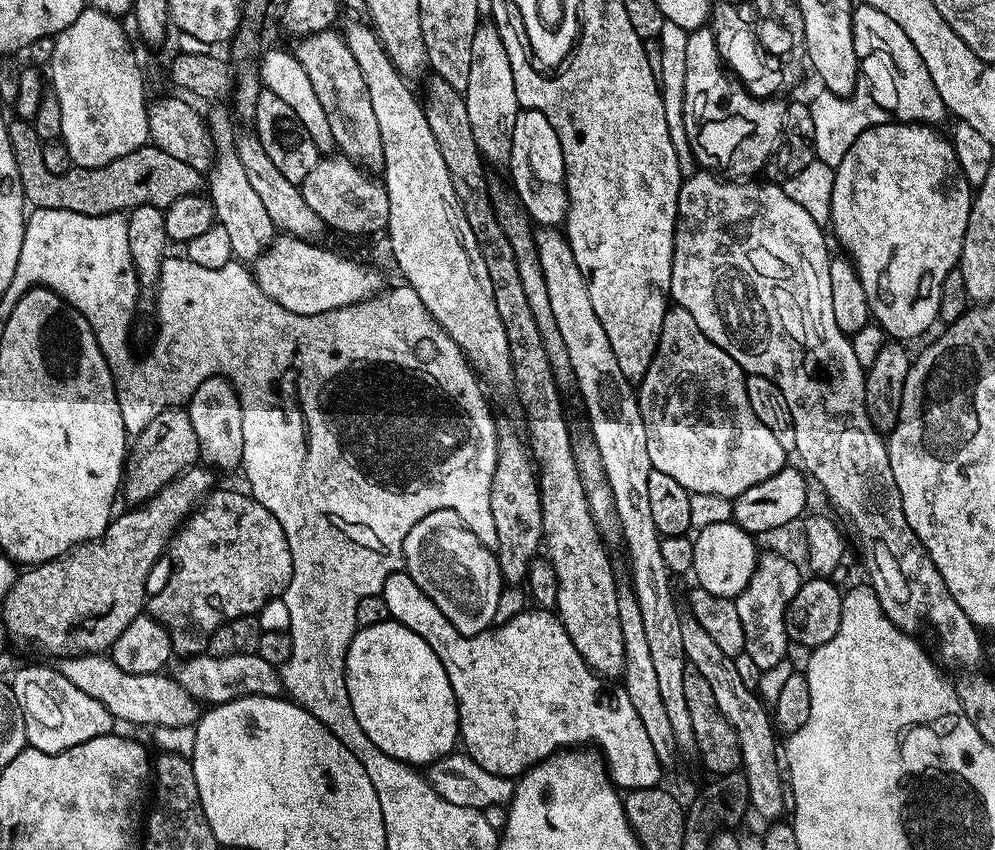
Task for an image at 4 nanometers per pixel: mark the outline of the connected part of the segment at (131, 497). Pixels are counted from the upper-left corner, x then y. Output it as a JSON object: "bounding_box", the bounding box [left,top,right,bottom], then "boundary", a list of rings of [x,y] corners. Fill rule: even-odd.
{"bounding_box":[122,407,200,506],"boundary":[[[183,407],[164,408],[162,414],[158,414],[158,418],[151,420],[141,432],[135,433],[131,441],[122,481],[122,500],[128,506],[143,505],[199,460],[200,443],[187,411]]]}

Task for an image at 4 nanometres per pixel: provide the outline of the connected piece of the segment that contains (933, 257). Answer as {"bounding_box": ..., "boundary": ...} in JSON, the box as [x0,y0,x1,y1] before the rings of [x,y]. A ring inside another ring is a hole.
{"bounding_box":[830,122,974,342],"boundary":[[[885,122],[875,124],[868,128],[846,150],[846,158],[834,169],[834,190],[832,191],[832,219],[830,221],[830,232],[836,235],[836,240],[841,244],[843,251],[851,260],[858,278],[862,282],[862,290],[866,290],[868,305],[872,311],[872,320],[879,324],[893,341],[909,342],[915,336],[920,336],[932,323],[937,323],[940,315],[940,299],[942,298],[942,282],[946,282],[946,274],[957,271],[960,255],[962,254],[962,238],[966,238],[966,222],[970,218],[970,206],[974,195],[973,185],[962,174],[958,166],[958,158],[952,149],[952,141],[947,135],[939,136],[937,129],[922,124],[905,124],[903,122]]]}

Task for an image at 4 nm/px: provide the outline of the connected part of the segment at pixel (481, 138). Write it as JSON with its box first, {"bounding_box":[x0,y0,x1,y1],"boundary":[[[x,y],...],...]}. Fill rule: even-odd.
{"bounding_box":[464,22,522,165],"boundary":[[[482,22],[474,30],[474,42],[470,49],[470,82],[466,82],[464,101],[466,114],[470,114],[470,126],[474,129],[474,142],[489,165],[507,165],[514,138],[516,115],[522,111],[518,94],[514,94],[514,70],[510,70],[510,58],[495,24]]]}

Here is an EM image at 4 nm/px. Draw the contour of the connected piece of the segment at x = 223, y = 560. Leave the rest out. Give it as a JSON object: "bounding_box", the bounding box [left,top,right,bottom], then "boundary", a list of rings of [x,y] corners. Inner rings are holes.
{"bounding_box":[146,490,292,658],"boundary":[[[244,490],[209,492],[192,515],[176,529],[170,541],[170,556],[171,552],[172,573],[157,592],[155,589],[147,597],[146,612],[168,631],[173,653],[180,658],[201,655],[218,626],[234,618],[256,616],[266,602],[283,597],[286,586],[290,586],[292,555],[286,534],[282,526],[278,526],[278,518]]]}

